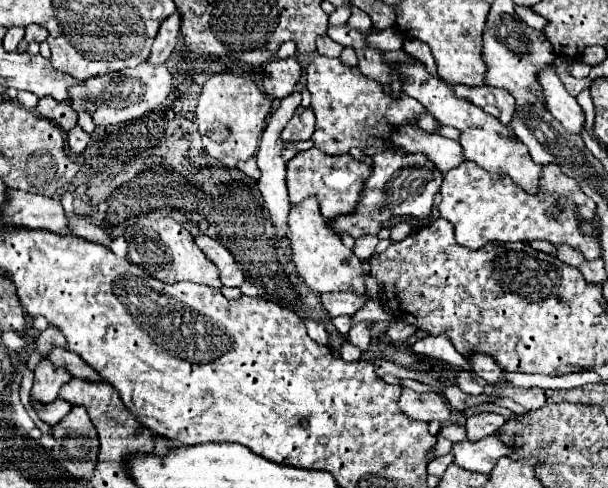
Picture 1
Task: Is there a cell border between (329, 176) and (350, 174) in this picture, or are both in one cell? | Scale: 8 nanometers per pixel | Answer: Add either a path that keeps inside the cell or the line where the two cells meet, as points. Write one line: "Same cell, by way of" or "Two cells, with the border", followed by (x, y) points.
Same cell, by way of (341, 179)

